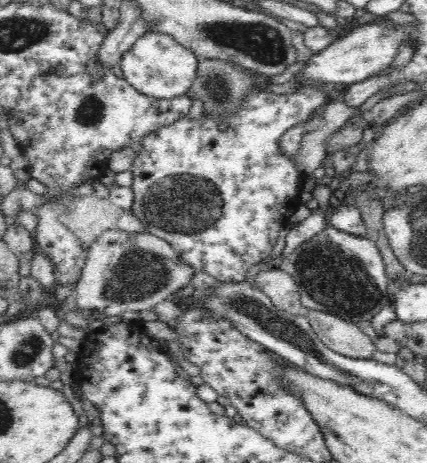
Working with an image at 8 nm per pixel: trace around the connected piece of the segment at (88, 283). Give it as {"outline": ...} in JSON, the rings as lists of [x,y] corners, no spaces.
{"outline":[[[108,229],[89,247],[87,261],[82,267],[82,274],[76,281],[75,311],[91,309],[91,311],[99,313],[100,317],[121,315],[125,311],[147,311],[167,298],[173,299],[176,292],[191,283],[196,271],[195,268],[182,262],[169,243],[159,236],[151,234],[147,229],[140,234],[131,234],[119,229]]]}

